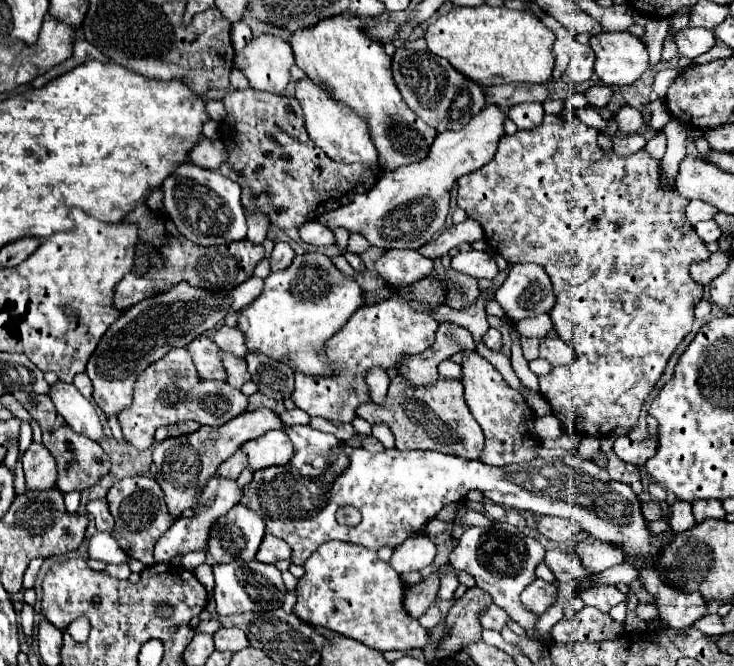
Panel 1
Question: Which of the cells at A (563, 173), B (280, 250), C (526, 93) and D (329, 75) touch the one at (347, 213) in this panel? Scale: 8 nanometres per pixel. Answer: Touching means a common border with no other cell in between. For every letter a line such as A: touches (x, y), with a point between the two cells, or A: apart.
A: touches (487, 162)
B: apart
C: touches (497, 105)
D: touches (413, 161)

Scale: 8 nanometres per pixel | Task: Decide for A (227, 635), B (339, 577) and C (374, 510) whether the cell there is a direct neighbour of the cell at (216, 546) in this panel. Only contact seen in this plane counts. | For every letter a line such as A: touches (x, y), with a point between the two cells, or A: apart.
A: apart
B: apart
C: touches (257, 513)

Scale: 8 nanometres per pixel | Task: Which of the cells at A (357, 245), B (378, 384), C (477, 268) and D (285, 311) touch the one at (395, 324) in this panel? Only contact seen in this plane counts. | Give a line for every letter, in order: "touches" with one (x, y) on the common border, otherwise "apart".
A: apart
B: touches (365, 378)
C: apart
D: touches (323, 348)

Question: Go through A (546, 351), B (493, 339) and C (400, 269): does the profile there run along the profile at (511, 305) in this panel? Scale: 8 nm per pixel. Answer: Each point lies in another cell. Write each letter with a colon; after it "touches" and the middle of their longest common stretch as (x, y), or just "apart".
A: apart
B: apart
C: apart

